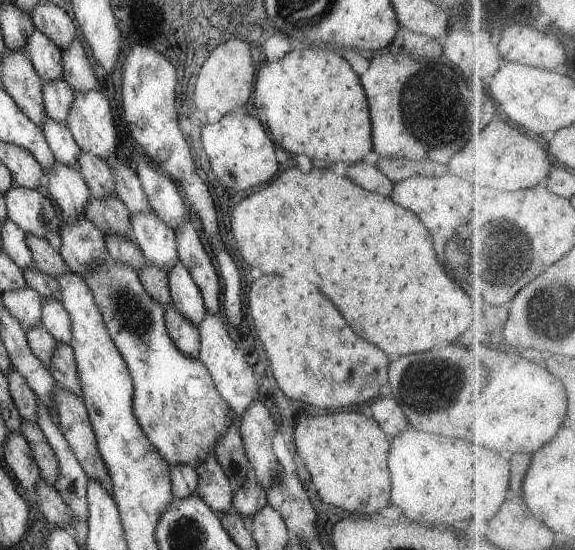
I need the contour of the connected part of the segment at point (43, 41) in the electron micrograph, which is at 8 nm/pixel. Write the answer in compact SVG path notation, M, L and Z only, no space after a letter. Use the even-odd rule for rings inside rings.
M34 30L34 33L28 37L26 52L32 67L43 82L63 79L61 51L44 33Z

